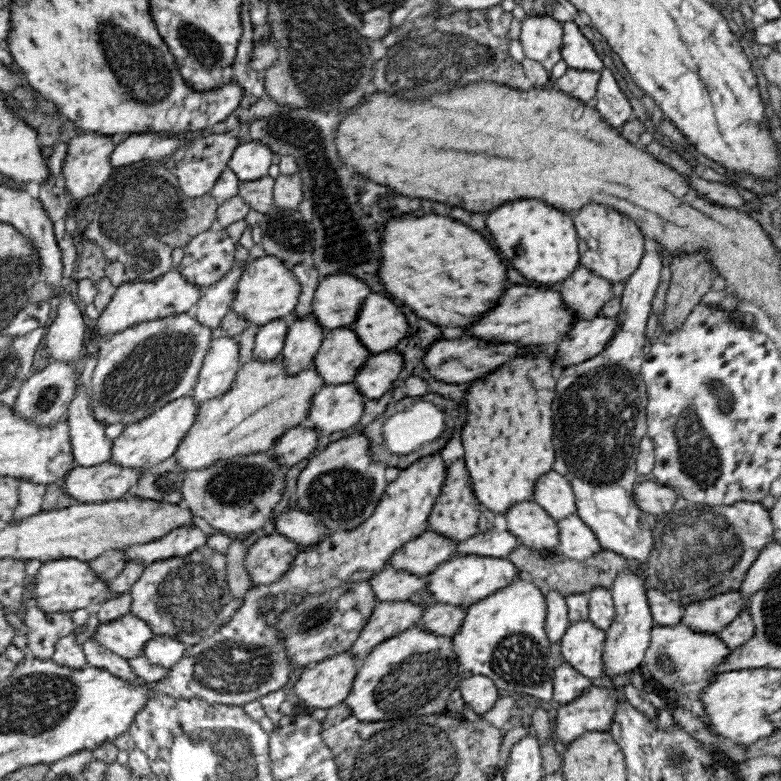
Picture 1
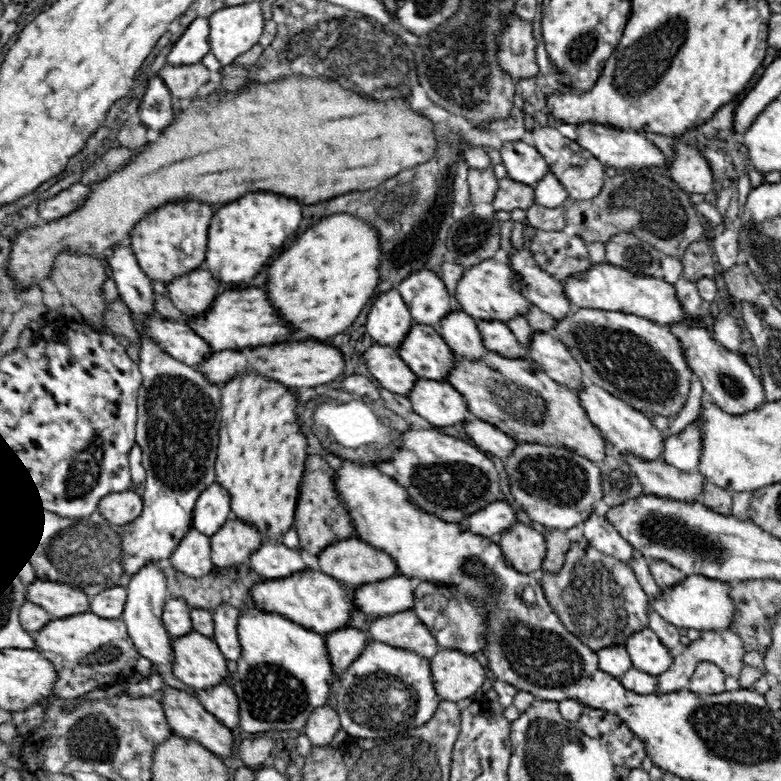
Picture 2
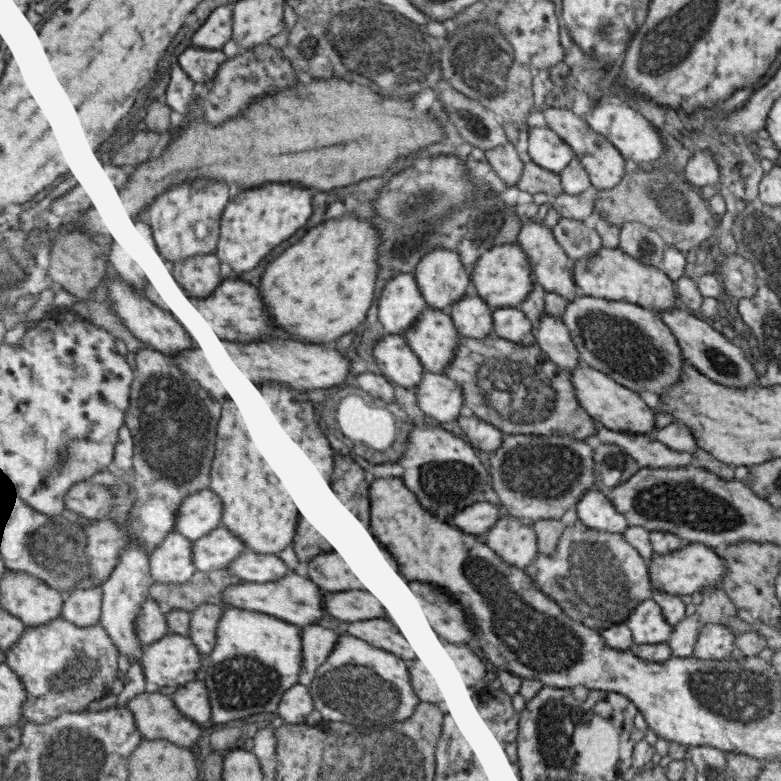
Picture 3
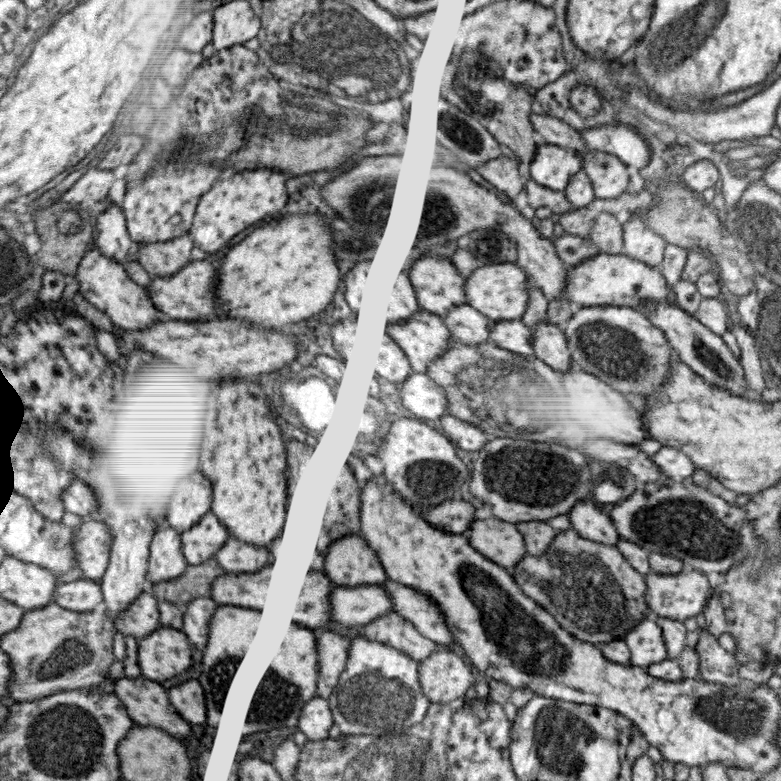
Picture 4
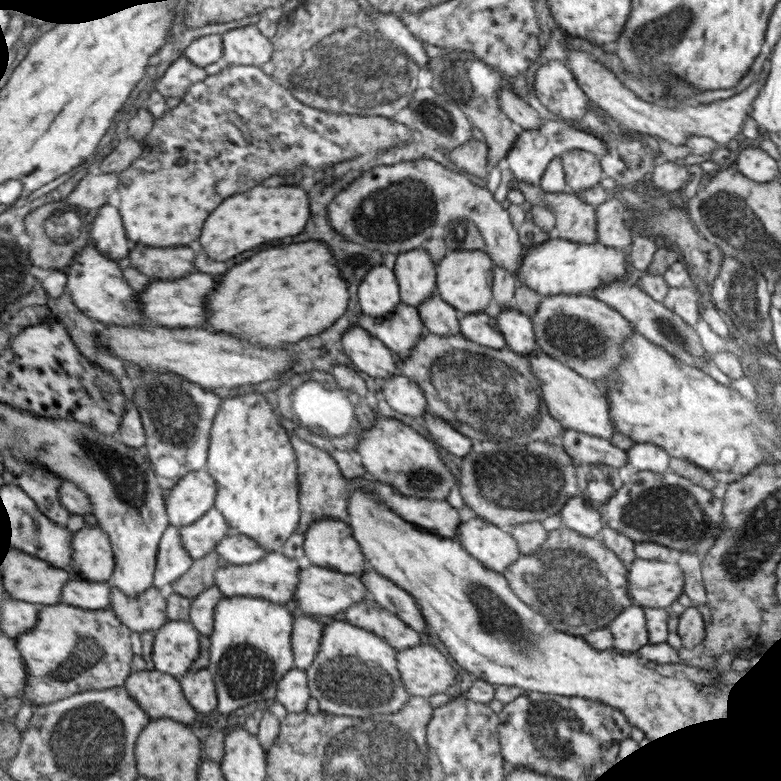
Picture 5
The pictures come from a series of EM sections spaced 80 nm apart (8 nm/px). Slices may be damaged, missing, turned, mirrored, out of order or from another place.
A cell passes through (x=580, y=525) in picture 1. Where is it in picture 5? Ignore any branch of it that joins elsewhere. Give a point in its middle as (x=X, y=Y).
(x=173, y=562)

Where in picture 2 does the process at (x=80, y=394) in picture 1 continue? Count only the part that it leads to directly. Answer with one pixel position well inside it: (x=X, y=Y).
(x=683, y=451)

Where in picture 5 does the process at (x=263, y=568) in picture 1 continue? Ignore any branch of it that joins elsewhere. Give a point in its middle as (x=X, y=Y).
(x=496, y=550)

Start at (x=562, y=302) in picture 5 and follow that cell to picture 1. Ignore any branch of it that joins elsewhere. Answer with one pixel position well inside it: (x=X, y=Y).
(x=144, y=368)

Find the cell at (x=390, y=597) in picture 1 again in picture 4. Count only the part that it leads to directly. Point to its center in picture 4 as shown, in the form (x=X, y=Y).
(x=348, y=606)

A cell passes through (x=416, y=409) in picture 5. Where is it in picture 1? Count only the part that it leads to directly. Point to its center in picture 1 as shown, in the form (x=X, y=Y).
(x=336, y=408)

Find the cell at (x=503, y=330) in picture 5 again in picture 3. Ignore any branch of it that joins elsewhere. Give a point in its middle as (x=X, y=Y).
(x=551, y=336)

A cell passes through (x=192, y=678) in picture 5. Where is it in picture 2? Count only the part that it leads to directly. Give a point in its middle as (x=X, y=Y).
(x=224, y=703)

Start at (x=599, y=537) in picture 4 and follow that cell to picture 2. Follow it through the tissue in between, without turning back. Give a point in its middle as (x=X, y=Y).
(x=601, y=535)

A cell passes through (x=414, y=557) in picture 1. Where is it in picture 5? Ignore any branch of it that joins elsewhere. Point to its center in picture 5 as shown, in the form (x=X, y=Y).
(x=328, y=544)

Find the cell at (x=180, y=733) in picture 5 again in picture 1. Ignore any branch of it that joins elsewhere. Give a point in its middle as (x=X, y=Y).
(x=590, y=770)

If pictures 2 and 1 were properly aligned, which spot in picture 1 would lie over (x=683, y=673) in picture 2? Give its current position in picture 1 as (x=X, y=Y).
(x=96, y=647)

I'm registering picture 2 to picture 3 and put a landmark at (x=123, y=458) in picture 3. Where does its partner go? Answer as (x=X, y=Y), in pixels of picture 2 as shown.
(x=136, y=467)

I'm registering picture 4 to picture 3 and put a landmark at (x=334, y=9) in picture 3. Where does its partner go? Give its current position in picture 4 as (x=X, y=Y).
(x=302, y=11)

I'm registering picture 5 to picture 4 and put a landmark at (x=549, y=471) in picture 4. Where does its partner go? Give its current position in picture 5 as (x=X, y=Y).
(x=544, y=475)

